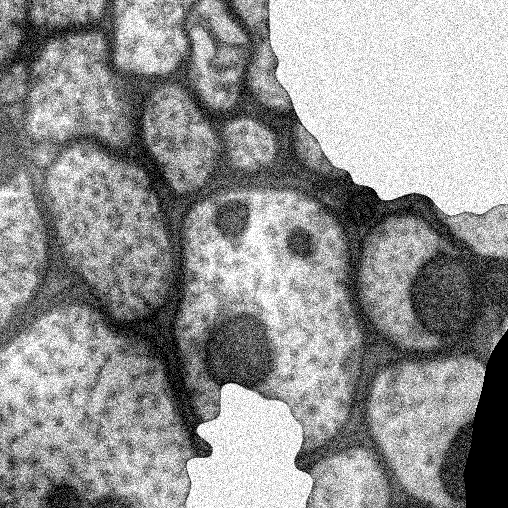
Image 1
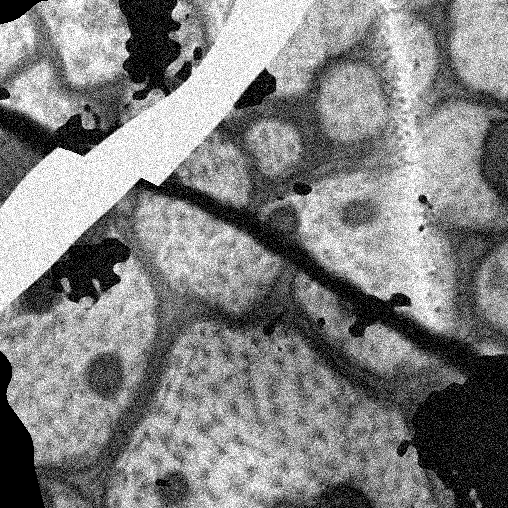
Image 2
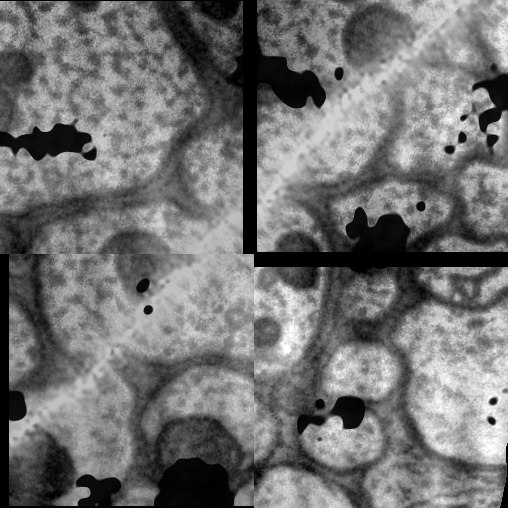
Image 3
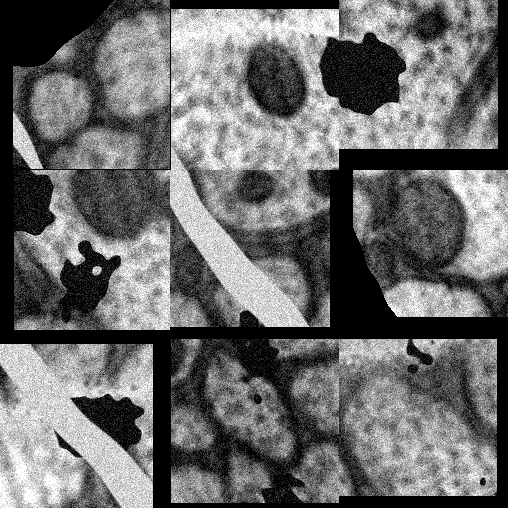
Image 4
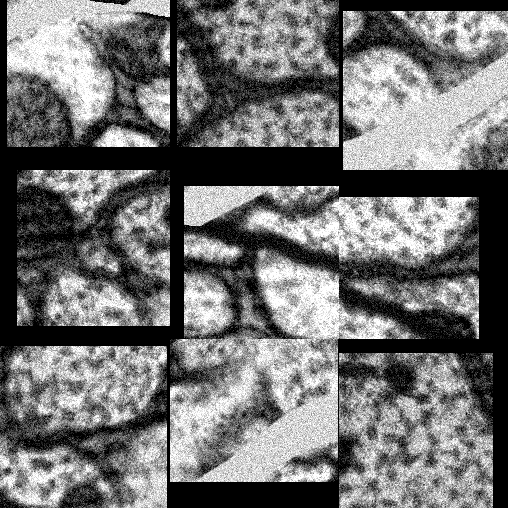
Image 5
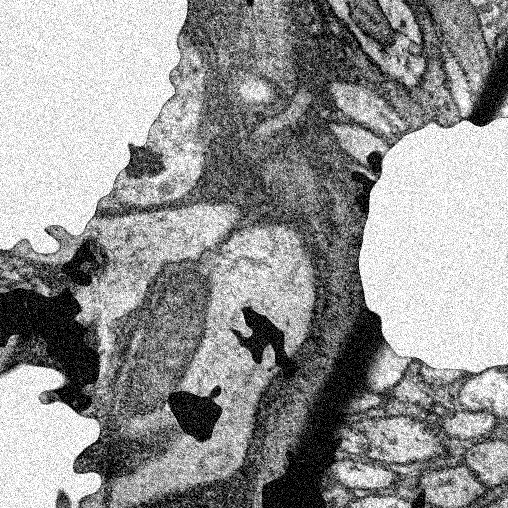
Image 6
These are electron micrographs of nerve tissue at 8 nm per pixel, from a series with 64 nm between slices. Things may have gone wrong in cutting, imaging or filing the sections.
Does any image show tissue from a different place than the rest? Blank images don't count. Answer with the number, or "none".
6

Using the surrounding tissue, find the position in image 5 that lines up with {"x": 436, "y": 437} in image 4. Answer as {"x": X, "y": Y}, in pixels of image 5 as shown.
{"x": 263, "y": 134}

